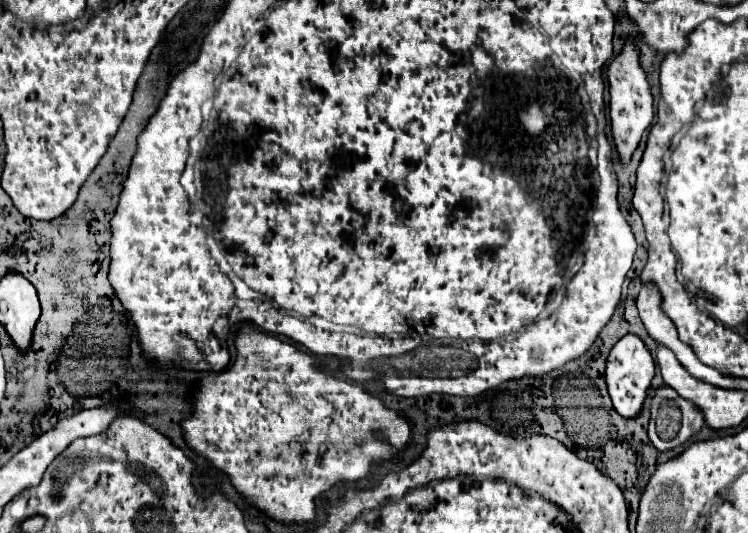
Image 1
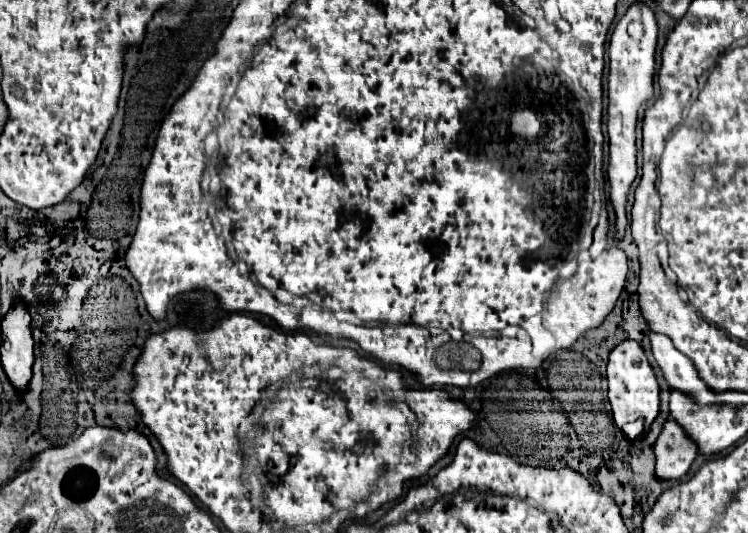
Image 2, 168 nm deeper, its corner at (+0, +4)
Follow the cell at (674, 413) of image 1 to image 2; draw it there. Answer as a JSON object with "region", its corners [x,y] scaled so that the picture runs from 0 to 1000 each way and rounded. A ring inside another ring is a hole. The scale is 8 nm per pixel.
{"region":[[[894,780],[876,829],[876,856],[878,893],[886,901],[905,901],[921,886],[921,874],[932,856],[932,829],[921,826],[910,795]]]}

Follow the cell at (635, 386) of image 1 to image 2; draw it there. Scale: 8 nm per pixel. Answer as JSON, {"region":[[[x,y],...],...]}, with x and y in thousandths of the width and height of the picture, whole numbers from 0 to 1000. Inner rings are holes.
{"region":[[[833,638],[817,657],[814,683],[811,683],[811,713],[814,713],[814,754],[817,754],[822,795],[828,803],[852,784],[862,784],[865,799],[876,788],[881,773],[881,720],[862,668],[862,657],[857,653],[854,642]]]}

